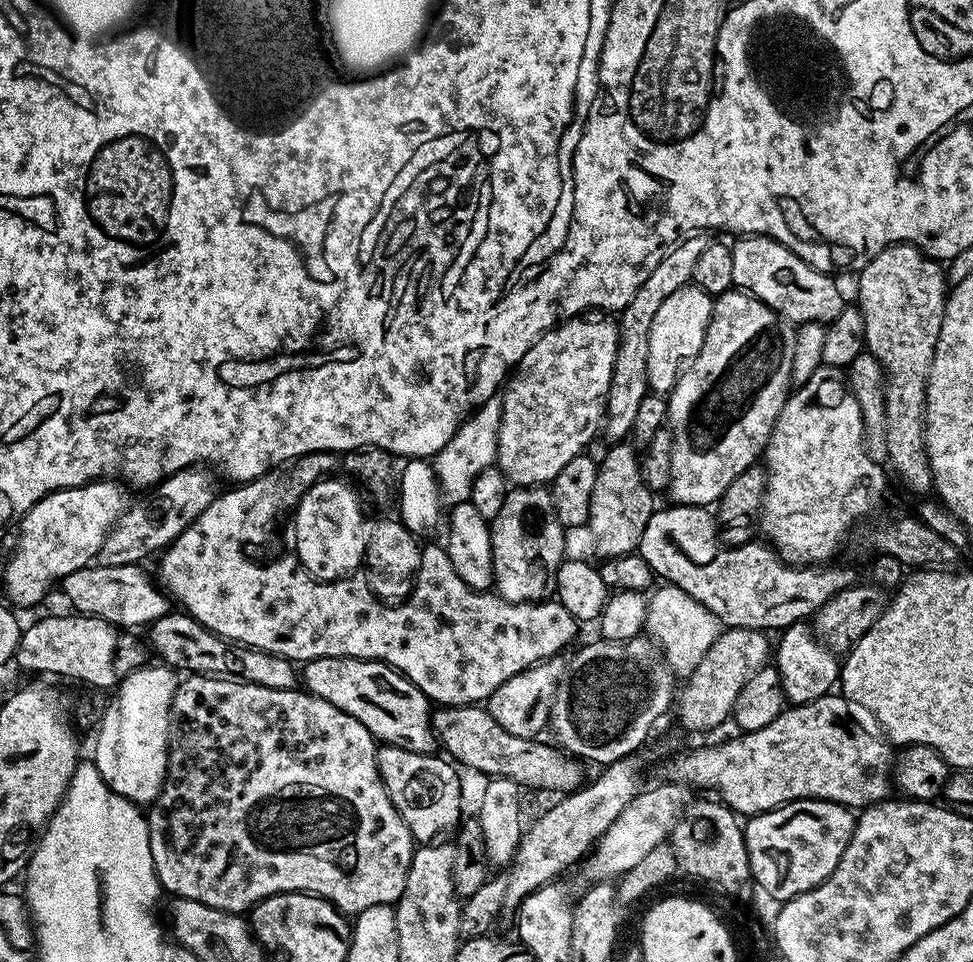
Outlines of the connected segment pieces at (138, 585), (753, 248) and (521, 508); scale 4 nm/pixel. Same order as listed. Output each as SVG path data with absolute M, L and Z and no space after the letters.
M97 563L64 577L62 587L77 613L97 616L125 630L140 630L140 627L151 626L158 618L167 616L170 611L167 591L142 569L140 564L106 566Z
M741 235L737 240L740 241L731 245L730 254L734 285L737 289L755 296L793 326L827 326L834 318L838 318L838 314L842 314L846 300L829 273L811 268L806 262L802 262L802 258L798 258L798 254L769 236Z
M513 487L508 493L506 502L496 520L491 521L492 553L494 554L494 581L495 591L503 600L511 604L531 604L547 600L556 591L556 575L561 564L566 559L564 553L565 528L558 522L558 514L554 510L552 493L547 487L535 488Z

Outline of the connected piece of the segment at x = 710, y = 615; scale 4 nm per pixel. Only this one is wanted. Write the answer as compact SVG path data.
M665 583L663 587L660 589L657 587L648 596L646 632L664 655L664 660L671 666L673 673L677 677L687 678L694 670L694 666L702 662L706 650L714 646L722 631L722 625L713 612L706 610L706 606L702 606L694 598L690 598L686 590L669 583Z

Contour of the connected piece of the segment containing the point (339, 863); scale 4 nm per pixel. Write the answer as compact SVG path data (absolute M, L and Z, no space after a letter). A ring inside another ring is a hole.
M188 674L177 683L176 693L172 699L170 706L170 726L168 727L168 776L164 780L162 790L158 794L158 798L153 800L147 809L148 833L150 834L150 854L154 858L154 868L156 877L160 881L161 887L165 893L173 892L173 897L181 900L193 900L194 902L202 902L206 906L214 906L218 910L226 910L237 914L247 913L256 907L260 901L267 896L277 896L280 892L310 892L313 896L322 896L325 900L331 901L341 912L345 914L358 914L362 910L366 910L370 906L378 906L379 904L395 905L400 899L402 890L406 886L406 874L410 870L410 862L414 858L418 847L417 841L412 839L412 831L410 826L406 826L406 822L398 814L398 810L392 805L392 802L386 790L384 783L380 777L378 770L378 762L376 761L376 753L378 751L378 741L376 737L370 734L370 730L366 730L366 726L362 726L362 722L358 722L358 718L350 718L350 714L346 714L342 710L338 710L338 706L334 706L330 702L326 702L322 698L312 695L307 690L270 690L266 686L258 686L257 684L248 684L244 680L235 678L225 678L222 676L201 676L199 674Z

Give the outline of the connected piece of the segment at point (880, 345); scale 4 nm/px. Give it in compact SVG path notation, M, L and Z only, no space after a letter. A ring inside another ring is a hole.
M891 244L860 269L858 279L858 307L866 322L864 343L884 371L888 464L914 495L924 498L933 491L934 482L926 450L924 407L930 366L950 291L946 268L912 244Z

